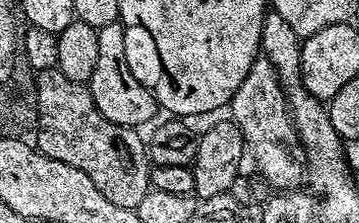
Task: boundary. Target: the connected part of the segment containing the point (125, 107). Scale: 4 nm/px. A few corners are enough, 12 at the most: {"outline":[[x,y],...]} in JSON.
{"outline":[[121,20],[98,30],[88,88],[100,115],[129,129],[159,112],[128,67]]}

